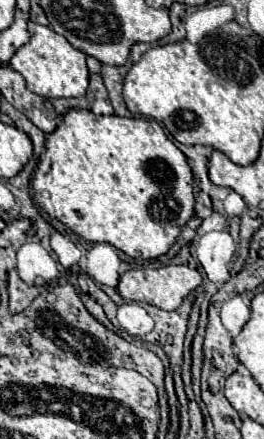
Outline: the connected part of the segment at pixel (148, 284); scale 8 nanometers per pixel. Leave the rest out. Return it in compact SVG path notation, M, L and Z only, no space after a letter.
M165 265L159 269L131 269L125 271L119 279L117 291L123 299L129 301L139 301L139 303L149 303L167 311L173 311L181 305L181 301L195 289L201 285L201 275L195 267L189 265Z

